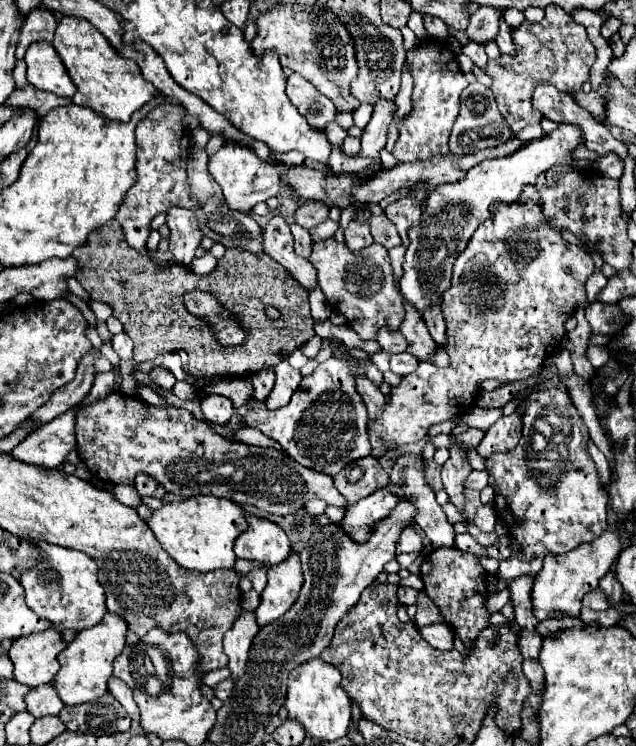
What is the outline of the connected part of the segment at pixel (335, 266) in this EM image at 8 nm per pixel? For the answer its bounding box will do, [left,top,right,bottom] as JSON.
[310,238,404,340]

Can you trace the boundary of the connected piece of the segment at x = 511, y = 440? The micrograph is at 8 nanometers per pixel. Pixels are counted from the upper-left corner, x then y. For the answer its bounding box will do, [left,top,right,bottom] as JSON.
[476,412,522,458]

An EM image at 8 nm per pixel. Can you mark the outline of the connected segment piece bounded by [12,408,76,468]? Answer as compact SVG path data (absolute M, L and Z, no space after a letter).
M76 408L36 428L12 450L12 456L34 466L60 468L72 448L76 448Z

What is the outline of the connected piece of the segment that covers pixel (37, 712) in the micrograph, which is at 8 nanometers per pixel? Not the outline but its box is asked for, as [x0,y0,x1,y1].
[26,684,64,718]

